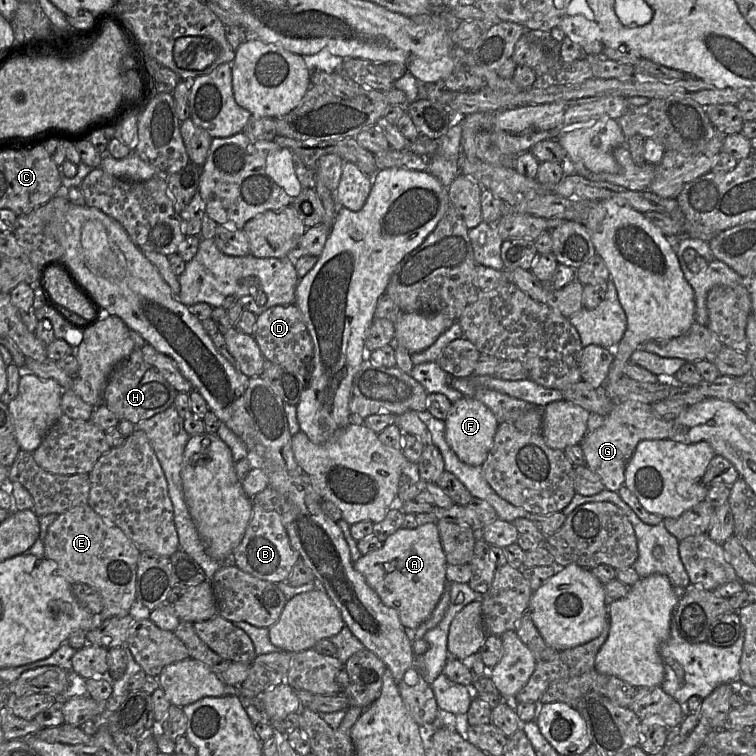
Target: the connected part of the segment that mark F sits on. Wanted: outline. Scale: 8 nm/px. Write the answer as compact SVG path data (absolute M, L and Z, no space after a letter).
M463 396L452 403L451 410L444 420L445 440L457 457L471 466L481 466L486 460L494 442L498 421L496 415L474 397Z

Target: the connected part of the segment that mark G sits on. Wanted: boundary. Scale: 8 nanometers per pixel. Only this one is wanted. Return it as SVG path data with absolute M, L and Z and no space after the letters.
M633 400L615 401L615 406L595 431L588 432L580 446L586 466L598 475L605 489L617 492L625 483L625 469L637 445L646 440L667 440L678 433L674 420L660 419L651 405Z

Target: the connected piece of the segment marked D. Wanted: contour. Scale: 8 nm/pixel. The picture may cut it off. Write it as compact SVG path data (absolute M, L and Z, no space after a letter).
M295 304L273 306L259 314L253 337L266 360L299 373L308 383L313 366L313 342Z

